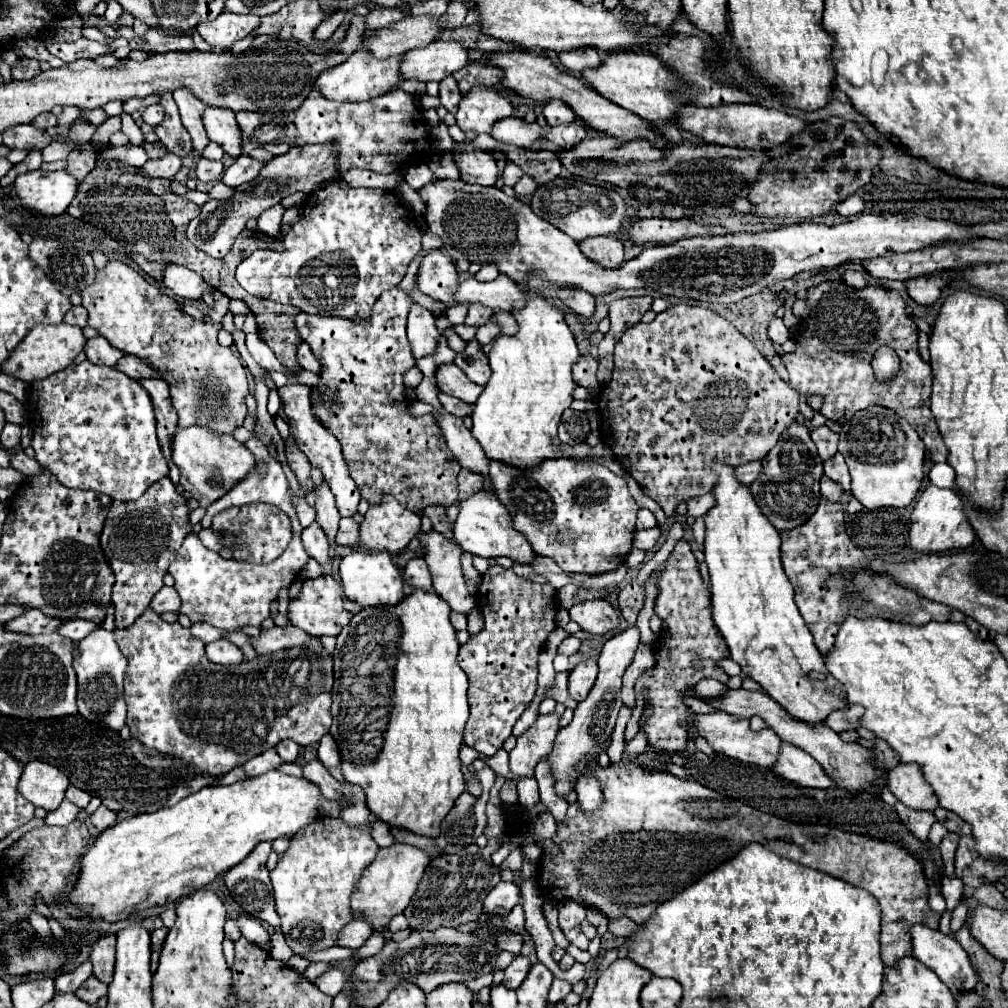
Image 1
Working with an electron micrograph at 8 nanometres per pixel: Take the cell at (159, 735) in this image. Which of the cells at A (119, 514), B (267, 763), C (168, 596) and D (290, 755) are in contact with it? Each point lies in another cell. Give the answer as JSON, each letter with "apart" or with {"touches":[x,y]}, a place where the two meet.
{"A":{"touches":[135,621]},"B":{"touches":[257,755]},"C":{"touches":[154,610]},"D":{"touches":[291,740]}}

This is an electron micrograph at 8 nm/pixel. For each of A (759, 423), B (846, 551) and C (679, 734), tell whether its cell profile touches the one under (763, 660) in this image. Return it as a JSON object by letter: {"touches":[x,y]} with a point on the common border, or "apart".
{"A":{"touches":[714,472]},"B":{"touches":[794,597]},"C":{"touches":[715,625]}}

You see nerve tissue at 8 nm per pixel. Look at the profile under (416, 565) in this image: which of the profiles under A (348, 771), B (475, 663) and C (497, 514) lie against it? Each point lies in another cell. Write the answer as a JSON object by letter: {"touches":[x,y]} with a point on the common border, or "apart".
{"A":{"touches":[423,589]},"B":"apart","C":"apart"}

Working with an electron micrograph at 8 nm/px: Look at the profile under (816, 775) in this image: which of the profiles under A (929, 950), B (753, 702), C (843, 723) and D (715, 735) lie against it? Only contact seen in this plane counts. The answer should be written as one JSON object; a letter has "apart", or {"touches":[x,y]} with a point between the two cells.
{"A":"apart","B":{"touches":[814,759]},"C":"apart","D":{"touches":[778,755]}}

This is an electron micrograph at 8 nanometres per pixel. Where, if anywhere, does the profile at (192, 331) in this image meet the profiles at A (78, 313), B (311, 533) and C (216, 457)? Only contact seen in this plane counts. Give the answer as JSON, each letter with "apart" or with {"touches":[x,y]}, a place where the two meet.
{"A":{"touches":[87,313]},"B":"apart","C":{"touches":[206,427]}}

